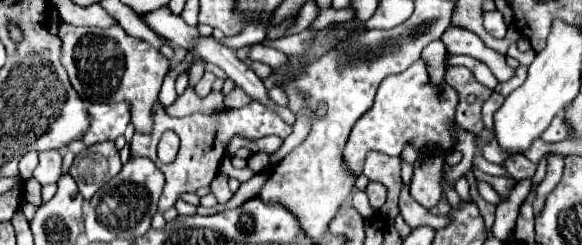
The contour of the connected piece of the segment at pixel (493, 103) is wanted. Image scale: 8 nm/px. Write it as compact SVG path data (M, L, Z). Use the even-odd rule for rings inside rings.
M496 91L484 103L484 107L482 107L482 121L484 121L486 129L490 129L490 131L494 129L494 113L502 107L502 103L504 103L504 97L500 93L496 93Z

